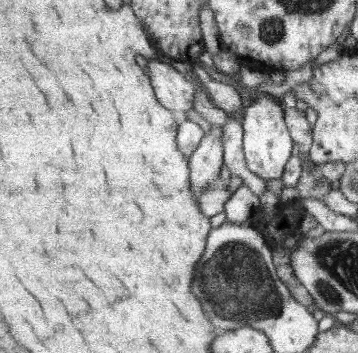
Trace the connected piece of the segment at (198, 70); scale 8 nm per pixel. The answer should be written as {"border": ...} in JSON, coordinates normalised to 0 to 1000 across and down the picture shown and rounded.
{"border":[[[539,184],[536,204],[539,215],[561,232],[567,249],[581,261],[609,306],[648,323],[682,306],[682,278],[670,272],[670,261],[648,238],[609,232],[609,227],[587,221],[587,210],[556,184]]]}

